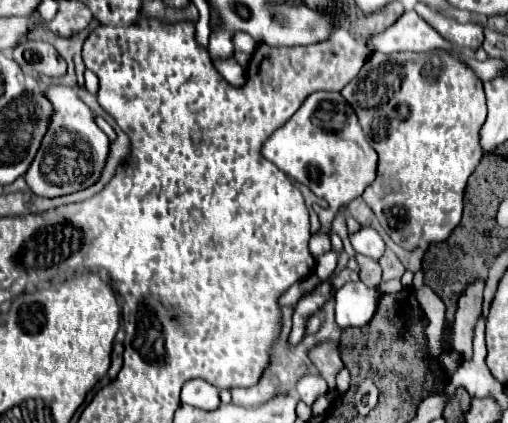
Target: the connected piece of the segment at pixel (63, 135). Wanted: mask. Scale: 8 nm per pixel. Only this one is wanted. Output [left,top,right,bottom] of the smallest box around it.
[26,86,110,198]

